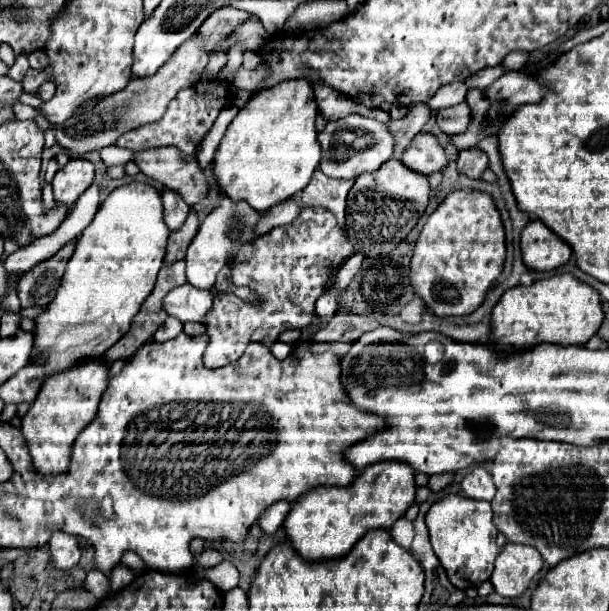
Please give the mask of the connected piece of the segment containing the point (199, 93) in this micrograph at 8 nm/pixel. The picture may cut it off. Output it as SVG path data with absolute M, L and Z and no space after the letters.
M199 82L197 86L189 86L173 98L169 104L165 116L149 126L139 126L137 130L129 130L129 134L123 134L117 140L117 146L129 148L129 150L149 150L149 148L159 148L159 146L175 146L183 154L193 156L197 152L199 142L205 138L209 132L211 124L215 122L219 110L227 106L229 100L229 86L227 84L217 84L217 82Z

